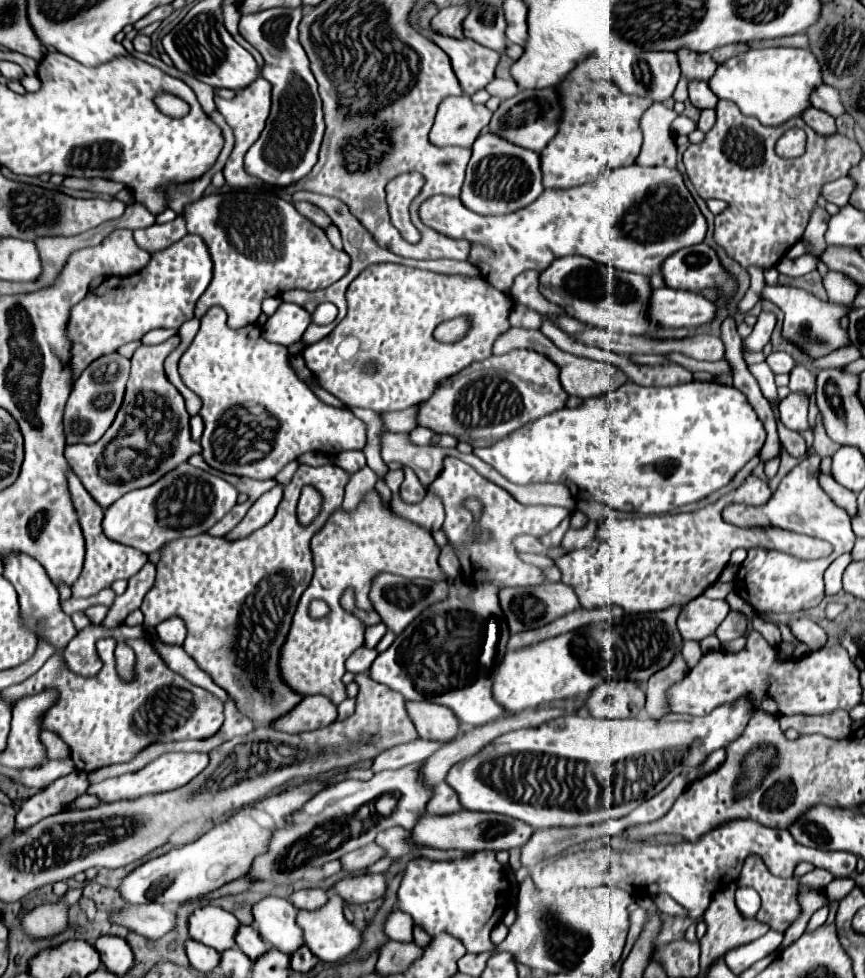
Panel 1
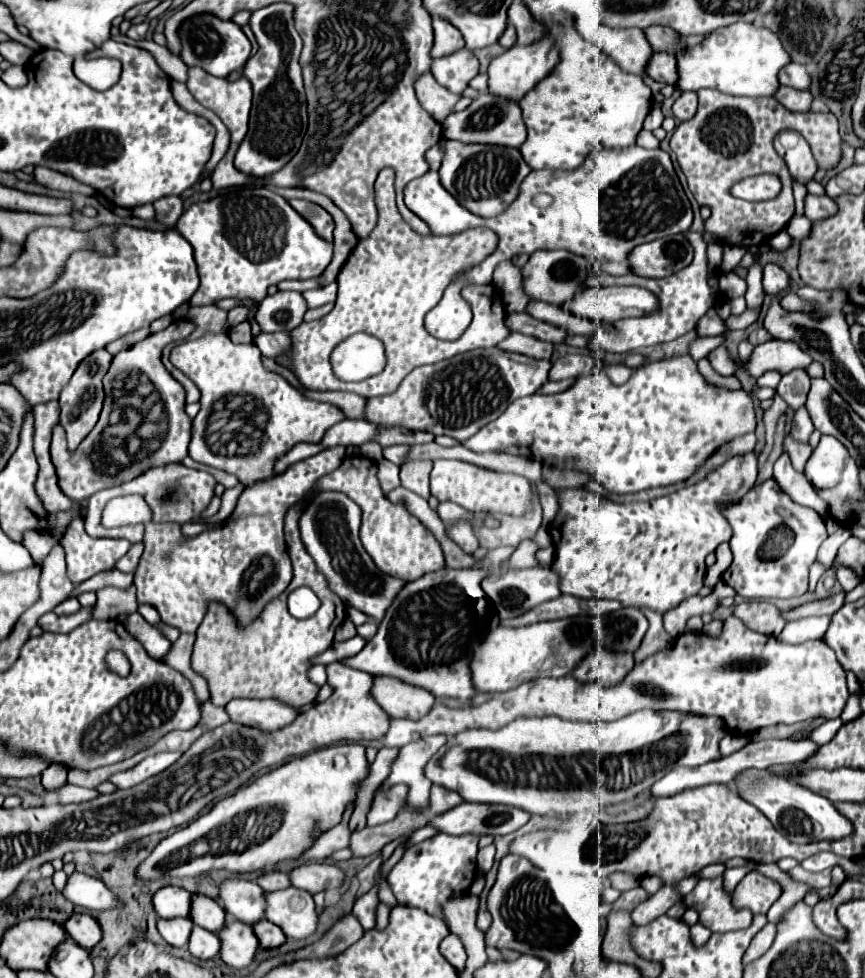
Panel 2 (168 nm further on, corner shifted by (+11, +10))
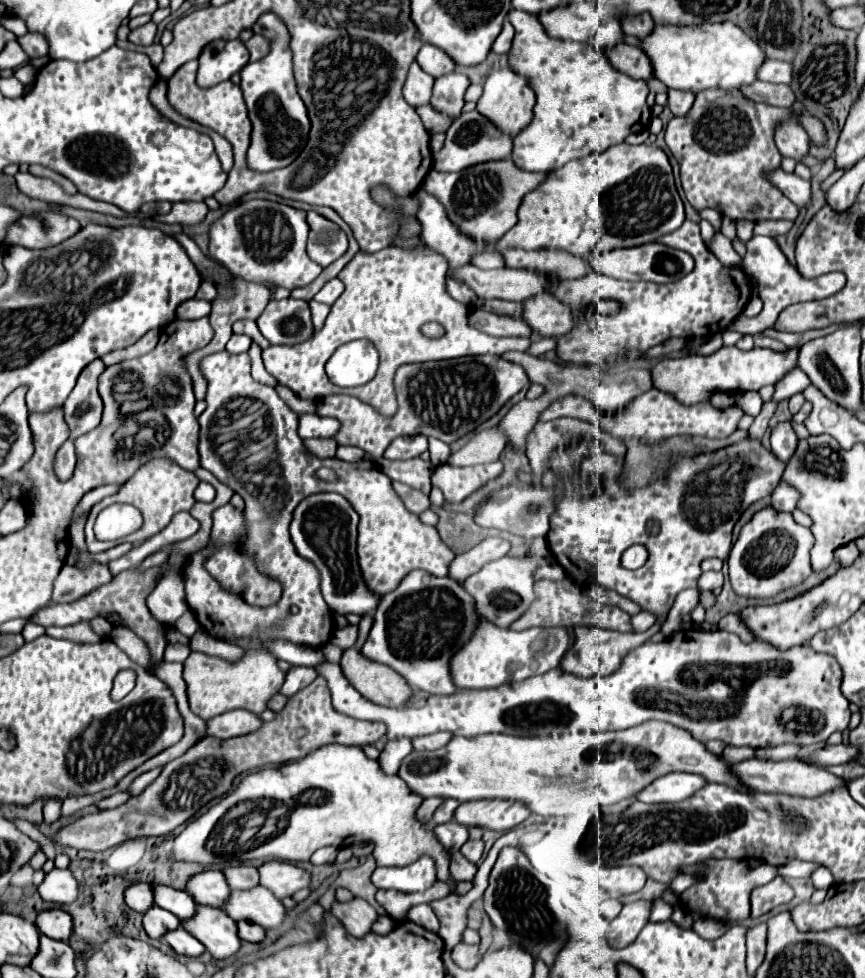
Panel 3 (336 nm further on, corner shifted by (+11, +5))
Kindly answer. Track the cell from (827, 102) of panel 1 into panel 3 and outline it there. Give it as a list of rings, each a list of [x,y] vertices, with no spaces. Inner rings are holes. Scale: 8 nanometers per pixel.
[[[766,60],[758,72],[758,80],[772,84],[790,84],[792,82],[792,64],[780,60]]]

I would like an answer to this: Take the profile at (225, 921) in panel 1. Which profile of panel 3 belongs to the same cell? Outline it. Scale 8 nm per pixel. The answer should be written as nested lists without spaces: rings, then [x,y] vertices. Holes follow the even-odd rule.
[[[134,884],[126,890],[126,904],[136,912],[146,912],[156,906],[156,898],[152,896],[152,884]]]

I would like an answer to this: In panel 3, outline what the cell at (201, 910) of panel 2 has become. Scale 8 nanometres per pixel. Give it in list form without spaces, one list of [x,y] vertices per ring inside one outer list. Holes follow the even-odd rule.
[[[154,884],[154,896],[156,896],[156,904],[160,908],[172,912],[182,922],[190,920],[198,912],[198,904],[184,890],[176,890],[176,888],[170,888],[170,886],[156,886]]]

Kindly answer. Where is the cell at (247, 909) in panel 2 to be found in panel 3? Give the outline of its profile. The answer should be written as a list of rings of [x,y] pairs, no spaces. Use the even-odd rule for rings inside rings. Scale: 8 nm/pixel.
[[[206,870],[188,880],[186,892],[190,892],[202,906],[224,908],[228,896],[232,894],[232,888],[228,888],[228,882],[224,880],[224,874],[220,870]]]

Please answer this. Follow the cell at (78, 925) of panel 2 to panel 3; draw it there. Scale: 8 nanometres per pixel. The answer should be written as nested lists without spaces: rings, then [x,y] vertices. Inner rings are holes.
[[[46,910],[38,914],[36,926],[40,928],[40,932],[44,936],[50,936],[54,940],[70,940],[72,938],[72,916],[68,916],[68,912],[64,910]]]

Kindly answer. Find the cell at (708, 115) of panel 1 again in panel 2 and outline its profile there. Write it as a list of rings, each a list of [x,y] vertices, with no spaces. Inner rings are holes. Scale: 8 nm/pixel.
[[[682,93],[676,99],[672,111],[674,111],[674,117],[678,121],[688,121],[690,115],[696,113],[696,107],[698,107],[698,95],[696,93]]]

